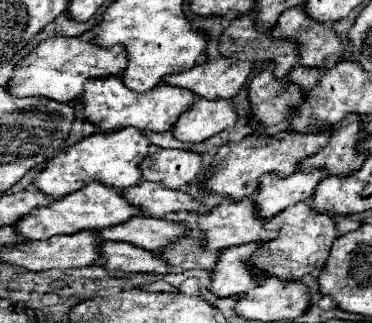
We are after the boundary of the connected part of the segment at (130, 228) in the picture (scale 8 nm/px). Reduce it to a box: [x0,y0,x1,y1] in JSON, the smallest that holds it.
[99,215,187,255]

